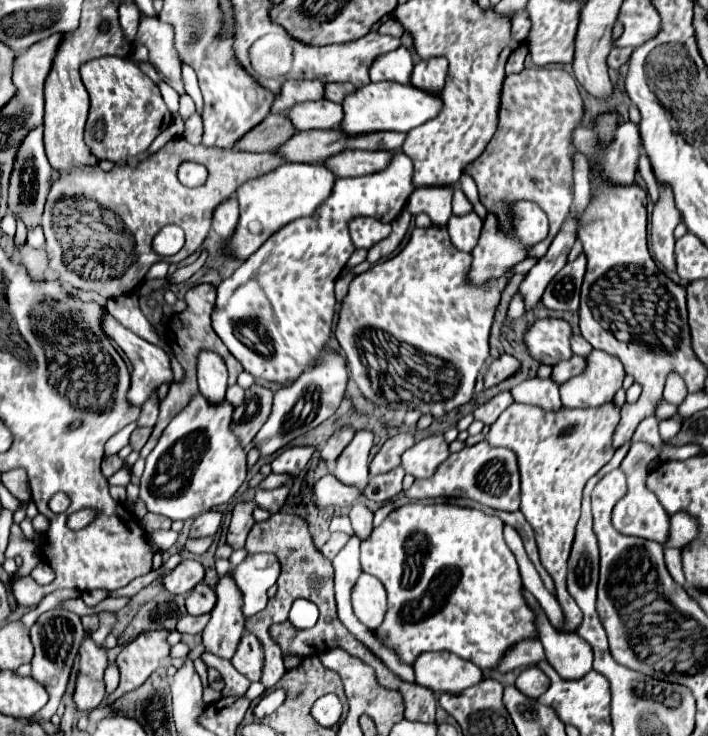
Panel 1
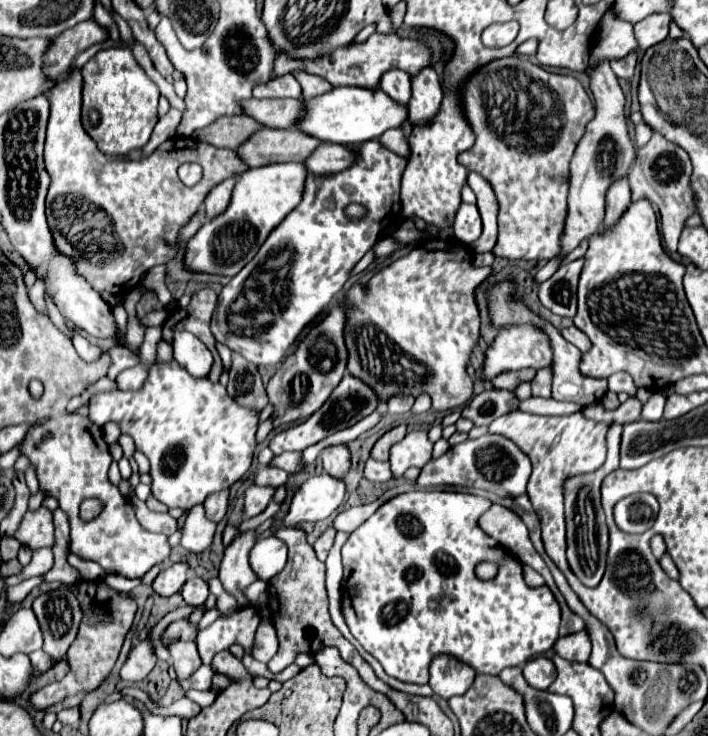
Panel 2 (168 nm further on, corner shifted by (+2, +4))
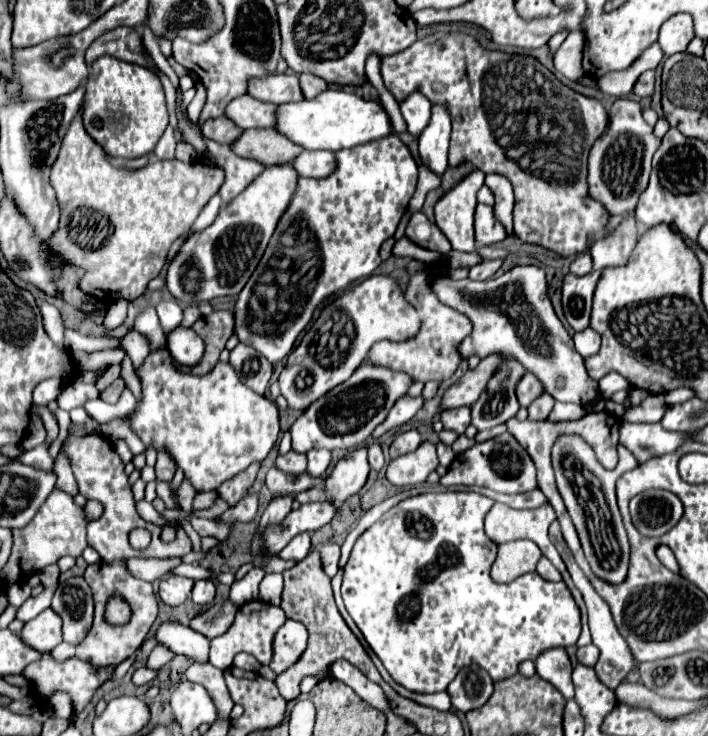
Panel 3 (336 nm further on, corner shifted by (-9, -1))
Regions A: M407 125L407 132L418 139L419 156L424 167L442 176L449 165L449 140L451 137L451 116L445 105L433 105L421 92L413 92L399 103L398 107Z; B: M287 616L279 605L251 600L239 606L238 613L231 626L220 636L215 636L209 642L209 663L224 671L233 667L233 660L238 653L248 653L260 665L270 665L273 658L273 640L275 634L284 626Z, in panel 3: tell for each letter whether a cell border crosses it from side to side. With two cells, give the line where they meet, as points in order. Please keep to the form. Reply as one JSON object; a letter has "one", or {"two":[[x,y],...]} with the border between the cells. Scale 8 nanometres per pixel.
{"A":{"two":[[433,105],[428,122],[418,139]]},"B":"one"}

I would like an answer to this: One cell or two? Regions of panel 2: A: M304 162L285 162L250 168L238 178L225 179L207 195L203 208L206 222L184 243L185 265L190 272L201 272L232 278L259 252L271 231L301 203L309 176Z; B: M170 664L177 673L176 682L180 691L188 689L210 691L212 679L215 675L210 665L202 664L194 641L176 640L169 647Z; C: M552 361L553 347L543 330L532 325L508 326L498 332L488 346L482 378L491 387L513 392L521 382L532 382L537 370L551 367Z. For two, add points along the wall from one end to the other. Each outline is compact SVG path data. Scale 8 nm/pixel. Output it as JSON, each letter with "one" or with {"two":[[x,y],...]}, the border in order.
{"A":{"two":[[237,179],[234,183],[229,204],[217,216],[207,221]]},"B":{"two":[[202,664],[191,676],[183,679],[178,684]]},"C":{"two":[[536,370],[532,367],[505,370],[493,377],[489,383]]}}

